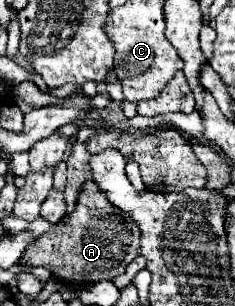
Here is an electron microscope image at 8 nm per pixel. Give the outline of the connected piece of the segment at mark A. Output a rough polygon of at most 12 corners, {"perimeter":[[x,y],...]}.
{"perimeter":[[85,182],[21,260],[71,284],[111,280],[139,228]]}

